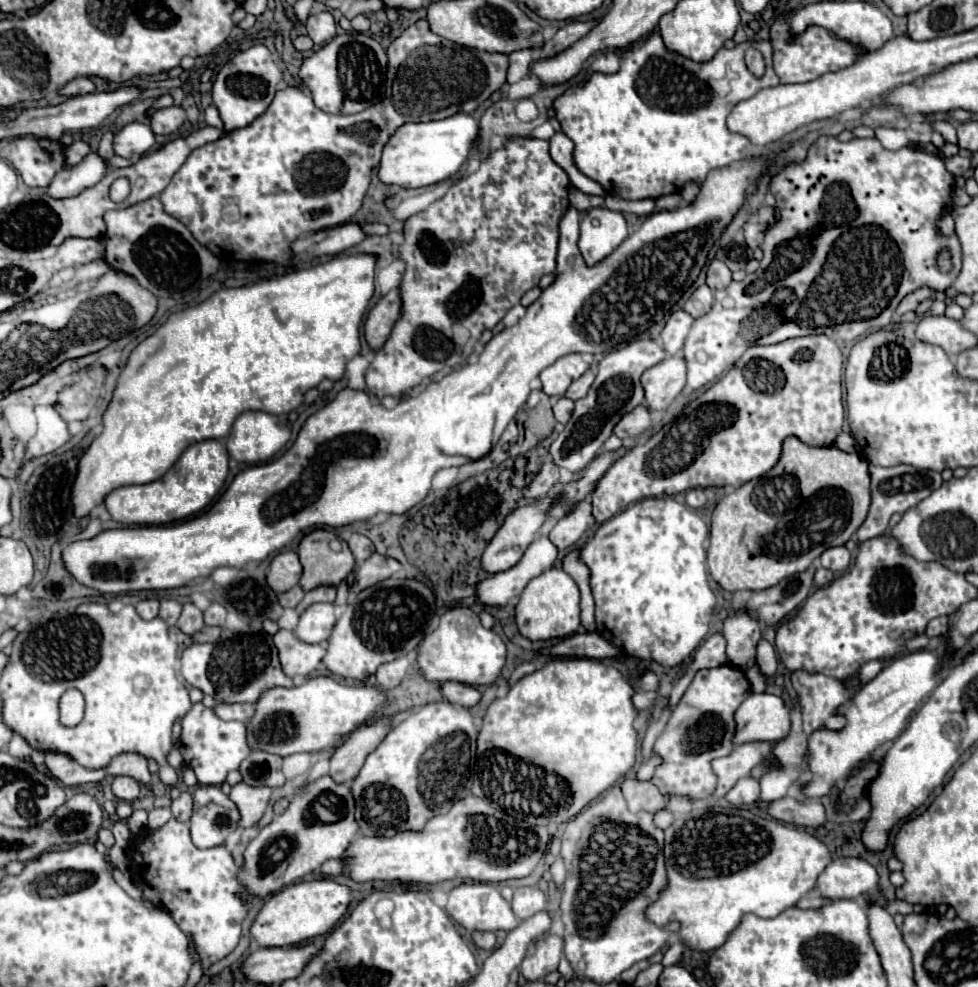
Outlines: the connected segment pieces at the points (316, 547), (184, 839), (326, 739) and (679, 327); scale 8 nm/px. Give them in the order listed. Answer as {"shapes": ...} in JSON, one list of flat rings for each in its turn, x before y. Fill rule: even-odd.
{"shapes":[[[312,530,300,540,298,556,302,564,300,586,304,592,320,584,340,584,354,568,356,560,346,542,330,530],[338,542,340,550,332,548]],[[168,820,160,830,142,830,134,838,134,848,144,856,144,864,134,870,142,894,156,908,170,912,180,930,190,938,188,950,198,952,200,964,208,970,226,958,240,940,242,920,248,914,252,894,238,880,238,864,226,846,200,850,190,840,186,822]],[[328,676,310,678,302,686,266,690,254,704,254,716,246,724,248,746,252,746,252,750,264,750,276,756,290,756,296,752,320,752,326,748,336,748,344,740,346,734,362,726,380,708,382,700,384,700,384,694,380,692,380,686,356,686,353,680,346,678,340,681,336,677,328,678]],[[678,310,678,312,674,312,668,318,668,322,666,322,660,338,662,338,664,350,670,356,674,356,674,354,678,354,682,350,682,344,684,344,686,336,688,336,688,330,690,330,692,322,694,322,694,318,688,312,684,312,684,310]]]}

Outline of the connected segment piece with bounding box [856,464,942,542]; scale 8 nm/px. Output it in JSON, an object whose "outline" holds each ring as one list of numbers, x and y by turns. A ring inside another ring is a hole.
{"outline":[[908,464,886,466,886,468,884,466,870,466,870,478,872,478,872,506,870,506,868,518,864,520,864,524,856,532,860,542,886,534,892,514,896,514,896,512,902,514,908,508,916,506,918,502,928,498,932,494,932,490,940,488,940,484,942,484,942,478,940,478,938,472,914,468,914,466,908,466]]}

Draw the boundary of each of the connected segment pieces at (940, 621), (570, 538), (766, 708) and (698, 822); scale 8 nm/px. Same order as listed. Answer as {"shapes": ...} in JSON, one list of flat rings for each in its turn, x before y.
{"shapes":[[[940,616,940,618,934,618,932,622,928,622,924,634,926,634,928,638,934,638,934,636,946,634,946,630,948,630,948,616]],[[580,502,568,516,556,522,556,526,550,530,550,540,560,550,566,550,568,546,576,546,594,524,596,520,592,516,592,504]],[[752,692,736,710,734,744,752,740,778,742,786,738,791,728,790,709,781,697,766,692]],[[694,806,690,812,680,814,666,834,666,870,668,886,660,892,660,898,644,910,650,922,656,926,668,926,668,922,680,922,678,938,698,952,716,950,738,926,742,914,754,912,760,918,774,918,786,908,794,906,816,884,818,874,830,864,828,848,810,836,806,830,798,830,790,824,764,818,748,808,736,806]]]}

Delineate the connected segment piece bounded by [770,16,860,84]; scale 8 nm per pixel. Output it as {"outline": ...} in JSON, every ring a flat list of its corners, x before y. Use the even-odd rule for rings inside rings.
{"outline":[[780,16,772,26,772,48,774,48,774,72,778,74,782,84,796,84,796,82,810,82,826,72,836,72,850,66,858,56,860,48,830,36,824,28,810,26,802,36,792,38,788,32,788,22]]}

